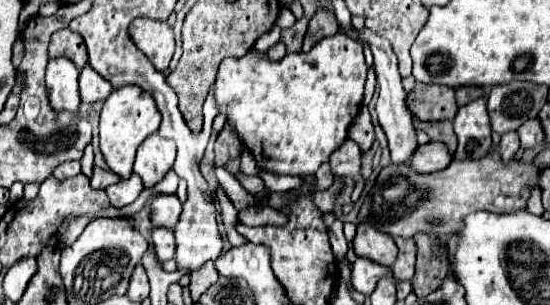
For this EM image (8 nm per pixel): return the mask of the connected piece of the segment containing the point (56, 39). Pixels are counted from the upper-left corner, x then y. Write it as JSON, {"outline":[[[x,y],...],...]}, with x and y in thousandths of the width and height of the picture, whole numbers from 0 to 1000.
{"outline":[[[124,92],[95,111],[87,177],[91,177],[91,190],[105,190],[105,184],[127,190],[142,230],[149,230],[153,210],[160,203],[156,144],[149,144],[149,118],[142,118],[138,105],[127,105]]]}

